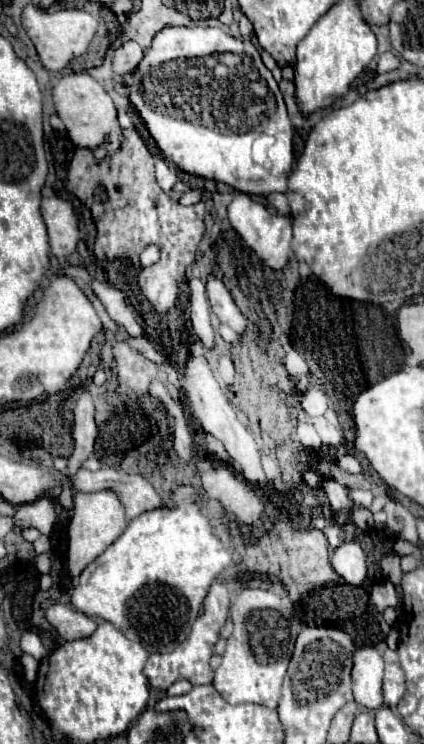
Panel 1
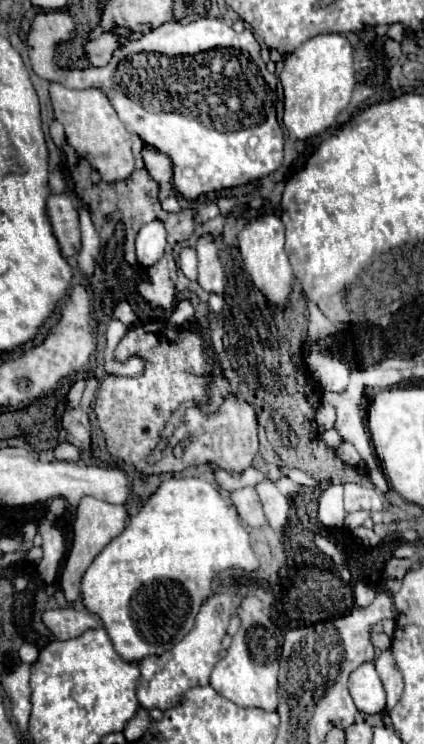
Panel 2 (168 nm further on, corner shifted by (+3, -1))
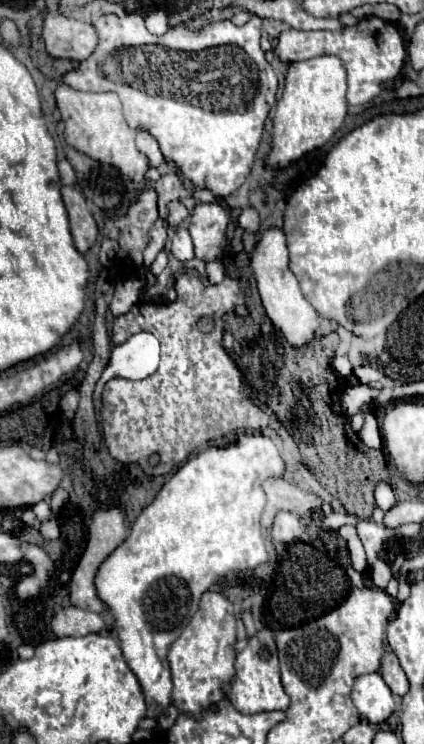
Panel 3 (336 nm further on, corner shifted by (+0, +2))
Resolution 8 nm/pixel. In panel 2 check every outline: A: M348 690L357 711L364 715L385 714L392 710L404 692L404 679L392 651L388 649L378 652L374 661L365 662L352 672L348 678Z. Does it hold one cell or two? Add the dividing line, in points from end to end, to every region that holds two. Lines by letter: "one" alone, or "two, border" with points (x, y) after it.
A: two, border (374, 661), (374, 668), (385, 692), (386, 711)

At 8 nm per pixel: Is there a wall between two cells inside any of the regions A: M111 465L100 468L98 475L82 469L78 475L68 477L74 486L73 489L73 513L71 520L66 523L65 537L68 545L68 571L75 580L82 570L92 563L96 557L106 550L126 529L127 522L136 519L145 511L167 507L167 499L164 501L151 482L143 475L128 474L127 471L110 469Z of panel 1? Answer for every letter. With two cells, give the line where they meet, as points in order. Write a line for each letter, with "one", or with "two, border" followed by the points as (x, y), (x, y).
A: two, border (73, 491), (94, 492), (103, 488), (113, 489), (124, 507), (124, 517), (127, 521)

